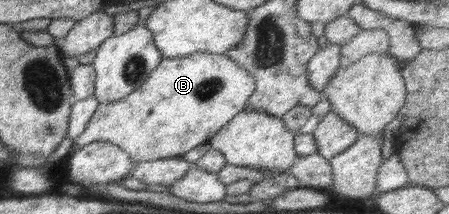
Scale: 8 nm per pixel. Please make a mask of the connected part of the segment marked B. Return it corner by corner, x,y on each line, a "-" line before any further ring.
205,51
177,57
162,57
151,76
122,99
98,103
93,116
86,124
79,138
73,140
72,154
87,144
104,141
122,148
135,161
152,161
171,157
181,157
195,146
212,139
236,114
246,107
248,98
253,94
255,79
227,55

